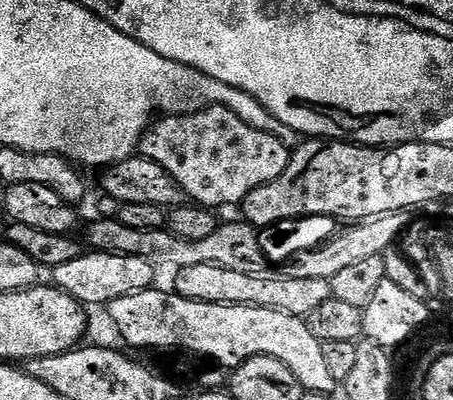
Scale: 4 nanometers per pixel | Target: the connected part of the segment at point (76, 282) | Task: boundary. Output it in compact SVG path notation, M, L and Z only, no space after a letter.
M86 250L81 256L72 258L72 262L64 262L64 266L52 269L52 276L53 283L72 298L76 298L79 304L109 306L116 298L124 298L128 294L155 287L154 272L156 273L156 265L139 256Z

